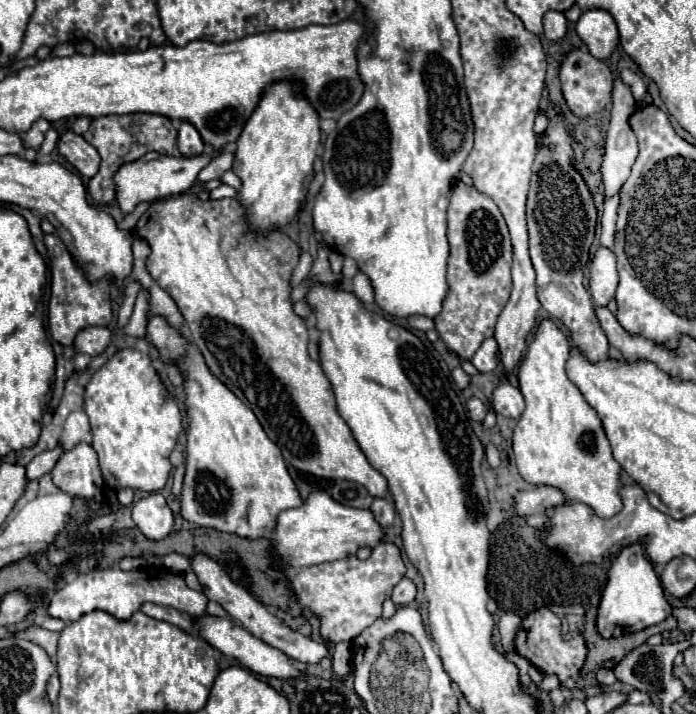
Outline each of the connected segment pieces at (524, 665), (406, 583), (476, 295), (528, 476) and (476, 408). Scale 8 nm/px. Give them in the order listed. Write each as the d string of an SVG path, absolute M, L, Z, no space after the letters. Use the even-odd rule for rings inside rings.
M506 653L506 657L520 669L520 683L524 683L522 687L528 687L530 685L530 677L528 677L528 667L530 667L530 661L524 659L522 655L518 653Z
M404 577L404 579L394 587L392 601L394 601L396 605L410 605L410 603L414 601L414 597L416 597L416 585L414 585L408 577Z
M462 181L456 183L450 207L448 207L448 295L442 311L434 317L440 339L462 359L472 359L476 349L486 337L494 335L496 319L508 303L512 291L512 243L508 227L496 203L480 193L476 187L468 187Z
M542 319L518 369L520 391L526 401L526 409L512 437L518 473L530 485L560 489L564 493L564 503L584 503L598 517L610 519L622 509L622 467L612 457L610 443L596 411L566 375L564 365L568 355L570 343L566 335L550 319Z
M472 397L472 399L468 399L466 407L468 407L468 413L470 413L470 419L482 423L482 419L486 417L486 407L484 407L484 403L482 403L480 399Z

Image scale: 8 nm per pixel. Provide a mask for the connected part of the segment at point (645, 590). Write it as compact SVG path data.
M630 545L620 551L606 573L606 587L598 607L596 629L604 639L618 637L624 633L634 633L664 621L672 613L670 603L664 597L660 579L656 577L652 563L644 555L642 545Z

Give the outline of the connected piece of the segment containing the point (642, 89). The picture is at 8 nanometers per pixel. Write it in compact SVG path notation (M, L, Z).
M624 69L620 73L620 79L630 87L630 91L632 91L632 95L634 95L636 101L644 99L644 95L646 95L646 83L644 83L644 79L638 73L634 73L630 69Z

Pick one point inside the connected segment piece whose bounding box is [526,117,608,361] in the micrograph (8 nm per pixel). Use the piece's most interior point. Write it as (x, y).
(561, 215)

